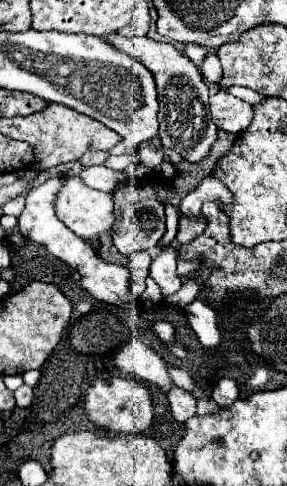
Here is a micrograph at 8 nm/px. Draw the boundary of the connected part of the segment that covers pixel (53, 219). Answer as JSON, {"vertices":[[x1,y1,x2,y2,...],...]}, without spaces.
{"vertices":[[54,177,54,179,48,179,46,183,34,187,28,193,26,207,24,207,22,215,18,217,18,227,20,227,22,235,44,245,50,255,58,257,60,261,64,261,70,267,74,267,76,271,80,271,86,277,80,281,80,285,92,297,112,303,112,305,118,305,118,307,128,307,130,303,134,303,134,297,128,293,128,277,130,277,128,269,98,259,96,253,92,251,92,247,88,243,84,243,84,239,80,239,78,235,66,235,66,225,56,217,54,203,56,203,56,195,60,193,62,185,64,185,64,177]]}

